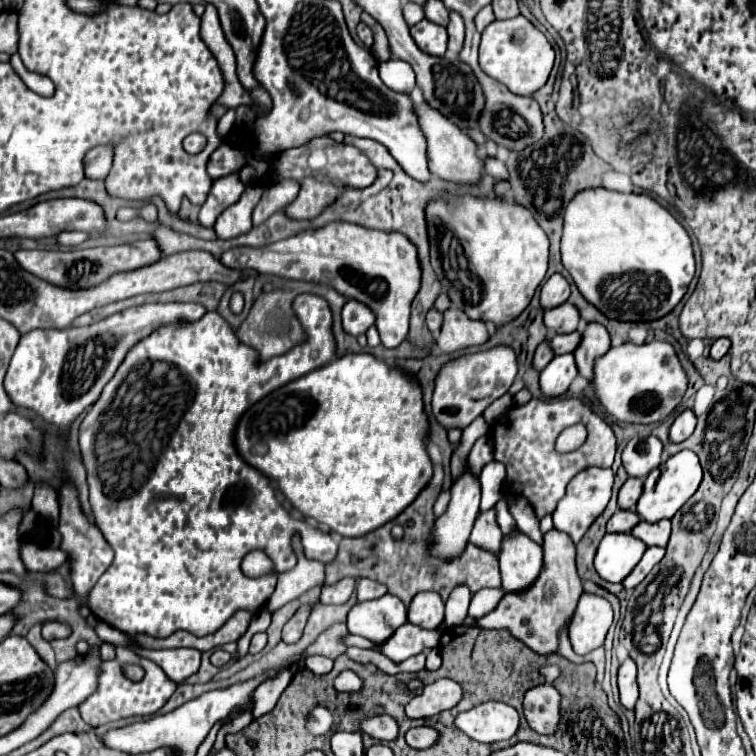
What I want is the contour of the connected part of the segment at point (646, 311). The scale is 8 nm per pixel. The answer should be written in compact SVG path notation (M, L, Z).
M606 188L578 192L566 208L562 264L580 294L604 316L622 322L652 322L670 314L684 298L696 270L692 242L676 218L646 194L622 194Z

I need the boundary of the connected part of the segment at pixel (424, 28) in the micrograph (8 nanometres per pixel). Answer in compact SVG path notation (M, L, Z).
M424 18L410 28L410 34L412 34L414 42L418 44L418 48L424 50L426 54L444 56L446 42L448 42L448 34L446 34L444 26L438 26Z

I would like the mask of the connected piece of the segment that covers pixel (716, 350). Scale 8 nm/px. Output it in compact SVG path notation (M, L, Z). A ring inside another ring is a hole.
M718 338L718 340L714 340L714 344L710 348L710 358L720 360L728 350L730 350L730 340L728 338Z

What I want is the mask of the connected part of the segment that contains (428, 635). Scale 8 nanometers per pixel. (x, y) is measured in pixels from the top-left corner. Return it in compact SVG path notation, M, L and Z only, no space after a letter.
M406 622L400 626L388 642L382 644L382 654L392 658L394 662L402 662L406 658L412 658L424 650L432 650L438 646L440 630L426 630L420 626L414 626Z

